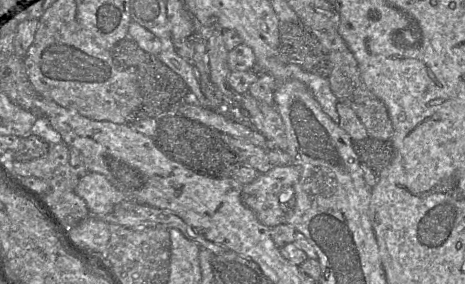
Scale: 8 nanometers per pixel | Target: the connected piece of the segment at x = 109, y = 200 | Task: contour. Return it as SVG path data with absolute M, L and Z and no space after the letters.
M90 171L79 178L75 192L86 202L90 214L94 216L111 213L118 203L127 199L104 175Z

